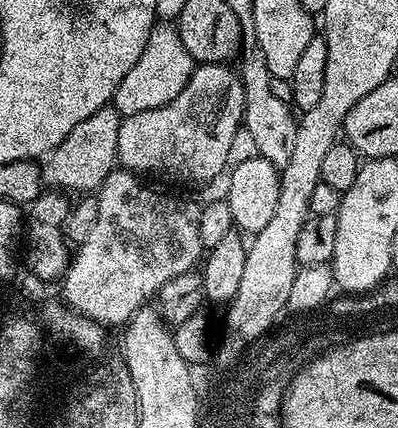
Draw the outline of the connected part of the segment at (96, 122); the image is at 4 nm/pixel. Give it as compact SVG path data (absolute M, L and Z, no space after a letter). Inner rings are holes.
M113 107L95 111L95 115L83 119L83 123L71 130L71 135L59 143L40 162L41 180L50 190L60 191L66 195L89 193L100 190L103 179L118 168L119 129L122 115Z

